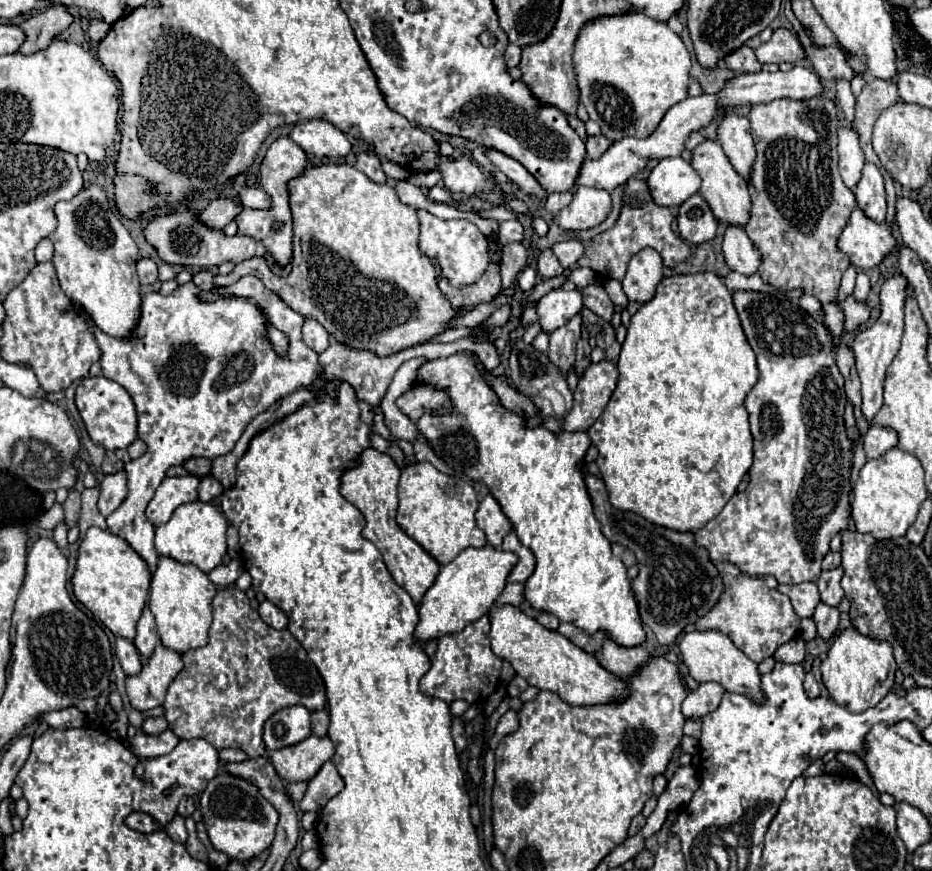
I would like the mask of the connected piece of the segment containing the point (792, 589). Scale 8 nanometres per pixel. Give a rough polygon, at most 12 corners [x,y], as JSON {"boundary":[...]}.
{"boundary":[[814,582],[796,586],[780,584],[778,590],[790,596],[800,618],[812,618],[820,604]]}

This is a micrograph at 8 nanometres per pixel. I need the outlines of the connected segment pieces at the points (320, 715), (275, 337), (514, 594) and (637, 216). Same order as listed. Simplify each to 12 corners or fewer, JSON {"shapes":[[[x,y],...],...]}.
{"shapes":[[[312,712],[312,734],[326,736],[328,712]],[[270,326],[268,338],[276,354],[286,352],[286,338],[282,332]],[[508,582],[496,606],[518,606],[524,600],[524,586]],[[646,180],[624,184],[622,212],[590,240],[578,266],[622,280],[654,248],[664,266],[690,256]]]}

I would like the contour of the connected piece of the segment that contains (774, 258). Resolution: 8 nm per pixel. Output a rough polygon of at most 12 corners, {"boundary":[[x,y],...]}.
{"boundary":[[826,96],[754,104],[758,274],[836,304],[858,206]]}

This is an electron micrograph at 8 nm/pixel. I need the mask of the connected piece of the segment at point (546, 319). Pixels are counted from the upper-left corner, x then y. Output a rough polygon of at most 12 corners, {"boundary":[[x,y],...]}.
{"boundary":[[550,290],[538,300],[544,332],[564,326],[582,308],[578,290]]}

